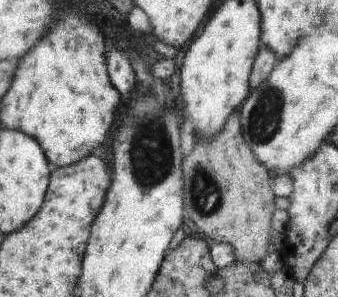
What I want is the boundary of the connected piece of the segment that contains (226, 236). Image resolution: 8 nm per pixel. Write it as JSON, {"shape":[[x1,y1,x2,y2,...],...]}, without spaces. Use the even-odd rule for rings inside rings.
{"shape":[[235,112,227,120,219,135,210,141,200,139,194,150,184,158,184,180,188,180,188,212,190,220,200,228,209,240,233,246,235,257,241,263,260,263,268,254,268,244,273,229,270,218,274,214,274,196,270,188,268,168,258,160,244,140,241,114]]}

